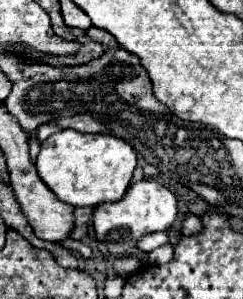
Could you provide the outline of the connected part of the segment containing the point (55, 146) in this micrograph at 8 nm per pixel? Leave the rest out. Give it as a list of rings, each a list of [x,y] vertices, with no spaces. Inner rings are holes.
[[[63,129],[41,143],[37,173],[51,191],[109,191],[109,203],[119,201],[131,183],[137,155],[135,149],[109,133],[81,133]]]

